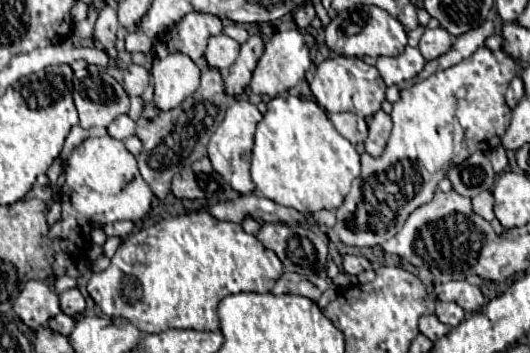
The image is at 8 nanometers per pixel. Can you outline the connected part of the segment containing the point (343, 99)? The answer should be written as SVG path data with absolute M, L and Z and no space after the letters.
M331 57L325 59L311 81L311 91L317 99L317 103L327 111L327 113L339 113L339 111L349 111L361 117L371 117L381 109L381 103L385 101L385 83L379 75L379 71L363 59L357 57Z

